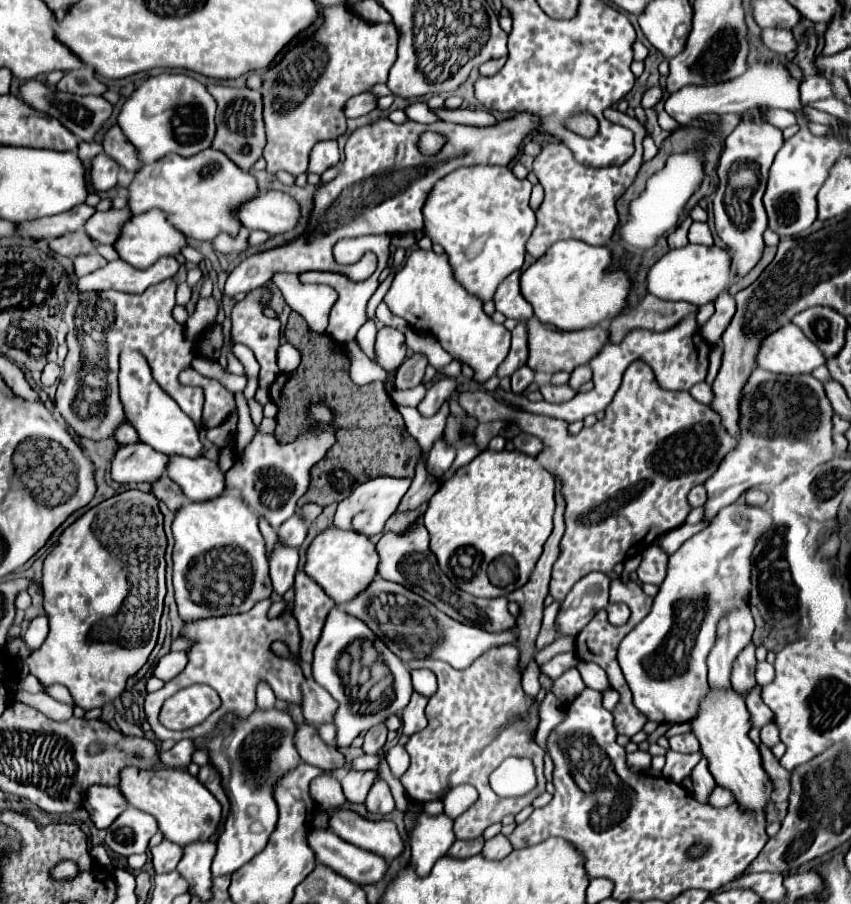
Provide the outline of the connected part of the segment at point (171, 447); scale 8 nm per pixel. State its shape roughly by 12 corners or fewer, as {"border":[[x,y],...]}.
{"border":[[121,353],[119,393],[143,443],[203,457],[193,421],[155,383],[145,357]]}

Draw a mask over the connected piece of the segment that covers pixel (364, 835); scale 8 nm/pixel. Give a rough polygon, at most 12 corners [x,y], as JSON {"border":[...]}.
{"border":[[337,809],[329,825],[343,841],[387,861],[405,851],[393,821]]}

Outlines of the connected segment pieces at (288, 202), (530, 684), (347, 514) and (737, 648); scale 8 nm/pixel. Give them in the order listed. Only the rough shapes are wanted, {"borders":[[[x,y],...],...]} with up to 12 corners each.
{"borders":[[[265,191],[237,217],[269,235],[293,231],[301,205],[287,193]],[[535,663],[523,671],[523,689],[527,695],[537,695],[541,669]],[[375,477],[343,499],[335,527],[377,535],[409,477]],[[749,609],[729,613],[707,657],[709,685],[731,689],[735,657],[753,641]]]}

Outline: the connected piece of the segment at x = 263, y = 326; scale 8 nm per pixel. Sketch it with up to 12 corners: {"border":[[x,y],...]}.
{"border":[[267,289],[233,307],[233,343],[252,349],[259,386],[277,377],[279,319],[263,315]]}

